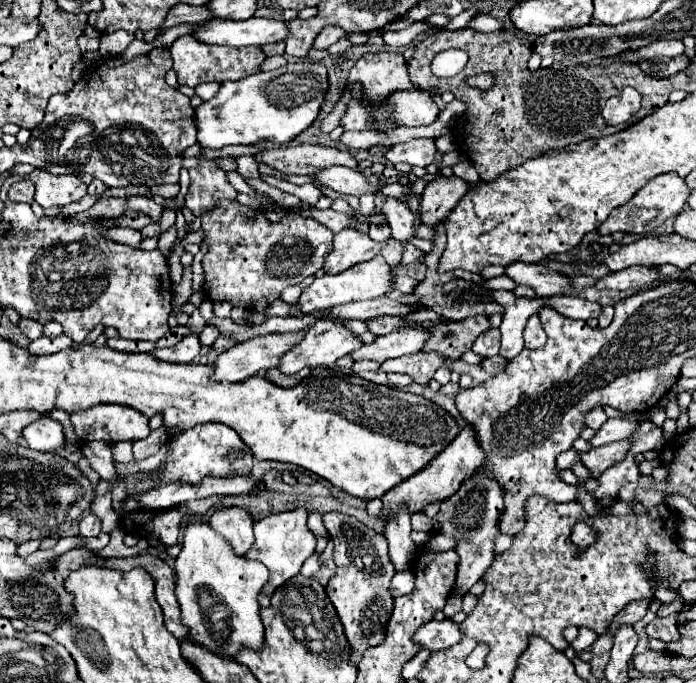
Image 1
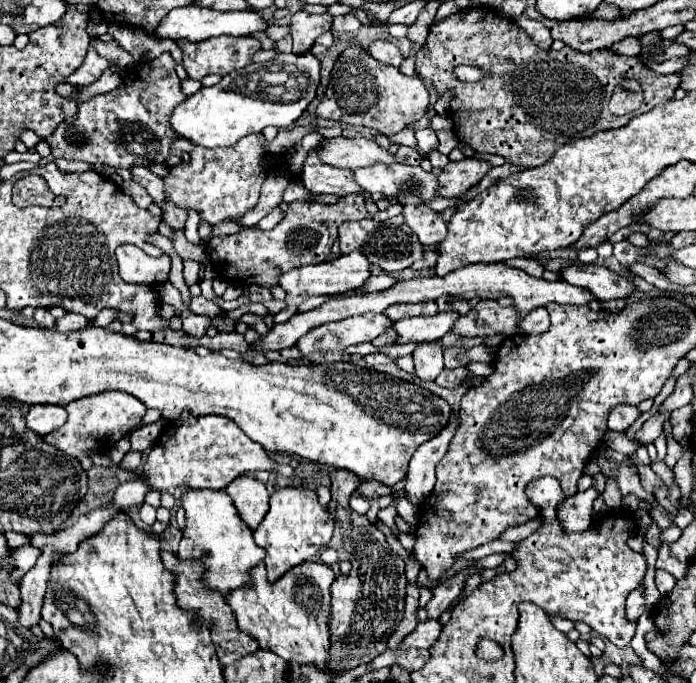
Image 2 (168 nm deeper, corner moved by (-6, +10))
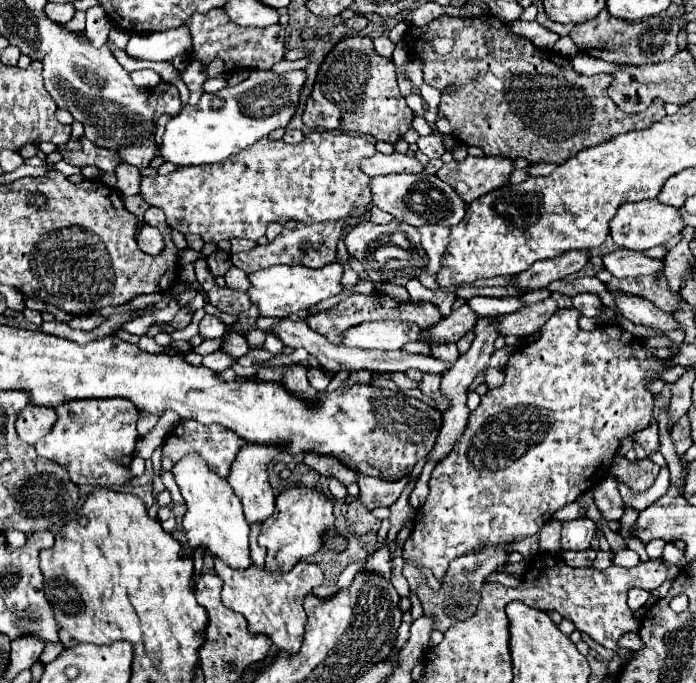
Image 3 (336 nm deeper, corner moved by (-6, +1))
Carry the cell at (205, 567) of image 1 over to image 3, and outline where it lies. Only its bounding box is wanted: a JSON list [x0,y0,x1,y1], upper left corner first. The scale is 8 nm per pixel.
[173,455,251,569]

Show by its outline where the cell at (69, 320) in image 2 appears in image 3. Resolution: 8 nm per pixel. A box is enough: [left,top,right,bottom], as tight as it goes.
[69,315,103,329]

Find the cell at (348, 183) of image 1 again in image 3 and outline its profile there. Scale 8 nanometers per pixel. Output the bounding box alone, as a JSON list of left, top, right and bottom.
[371,173,465,227]

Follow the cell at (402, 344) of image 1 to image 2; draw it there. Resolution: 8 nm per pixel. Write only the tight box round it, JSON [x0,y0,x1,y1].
[395,310,459,344]

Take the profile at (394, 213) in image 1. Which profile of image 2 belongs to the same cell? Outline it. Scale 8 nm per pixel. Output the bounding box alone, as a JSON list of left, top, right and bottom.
[403,206,447,246]

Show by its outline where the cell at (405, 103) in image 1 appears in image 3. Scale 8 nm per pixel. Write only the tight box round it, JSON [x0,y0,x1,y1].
[303,37,415,143]

